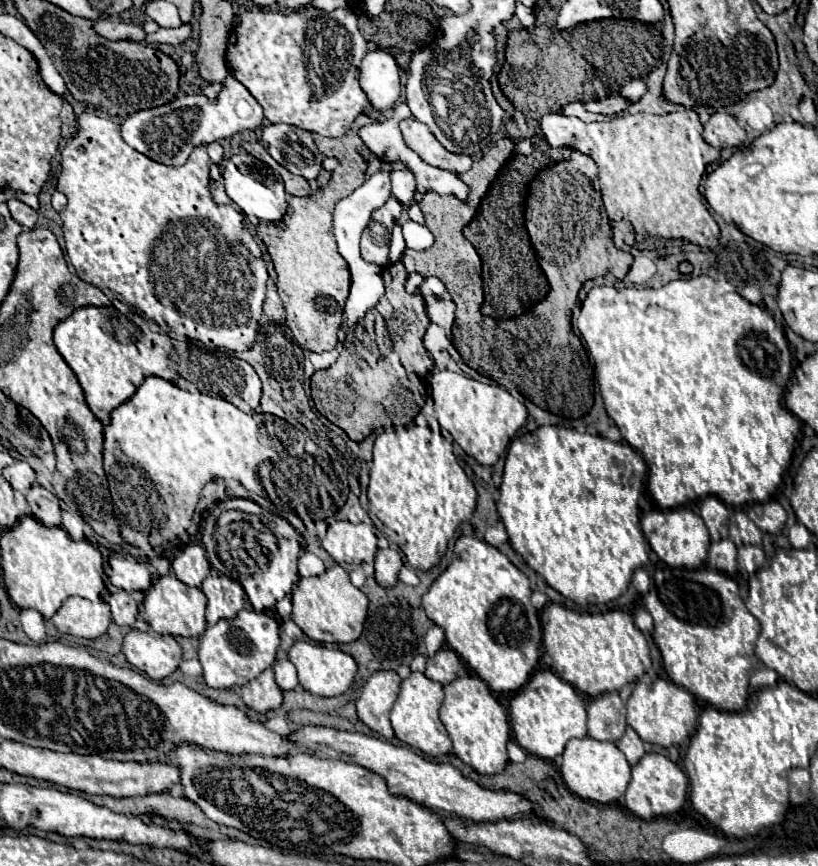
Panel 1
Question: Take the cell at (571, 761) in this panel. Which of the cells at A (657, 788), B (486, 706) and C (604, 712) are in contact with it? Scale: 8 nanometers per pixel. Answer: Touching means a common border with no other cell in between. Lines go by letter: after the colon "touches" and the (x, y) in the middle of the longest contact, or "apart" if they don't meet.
A: touches (628, 783)
B: apart
C: touches (601, 740)

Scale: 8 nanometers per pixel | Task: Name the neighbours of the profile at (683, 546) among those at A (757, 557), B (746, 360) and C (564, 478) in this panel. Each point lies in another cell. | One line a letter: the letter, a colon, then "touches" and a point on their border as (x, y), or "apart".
A: apart
B: touches (668, 508)
C: touches (642, 532)

